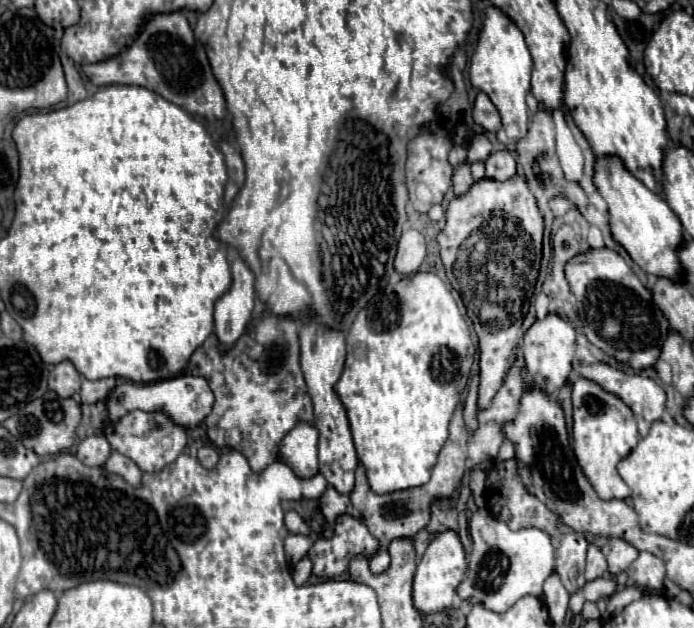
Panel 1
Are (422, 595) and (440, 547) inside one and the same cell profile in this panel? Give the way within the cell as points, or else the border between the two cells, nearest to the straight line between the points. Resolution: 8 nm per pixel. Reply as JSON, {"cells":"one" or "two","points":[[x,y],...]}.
{"cells":"one","points":[[428,585]]}

